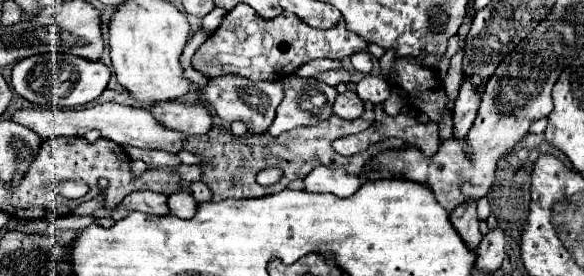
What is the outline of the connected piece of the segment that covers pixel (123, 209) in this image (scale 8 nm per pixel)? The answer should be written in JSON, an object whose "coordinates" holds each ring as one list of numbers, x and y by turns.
{"coordinates":[[135,191,131,195,127,195,121,205,117,205,111,211,111,217,115,221,127,217,133,211,141,211,147,215,169,215,169,207,167,207,167,195,163,193,155,193,155,191]]}

